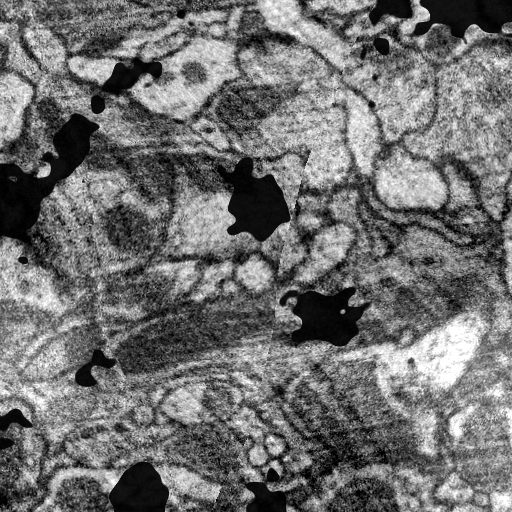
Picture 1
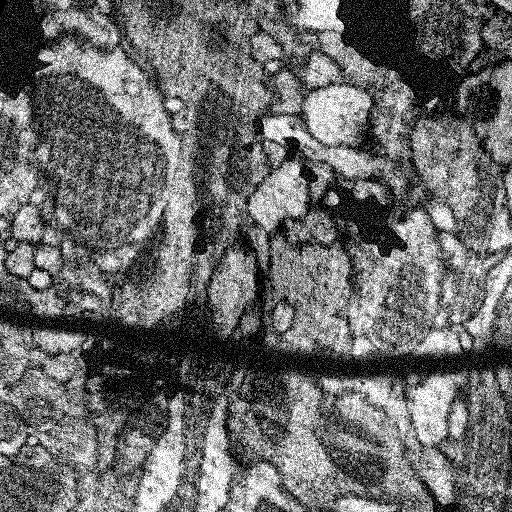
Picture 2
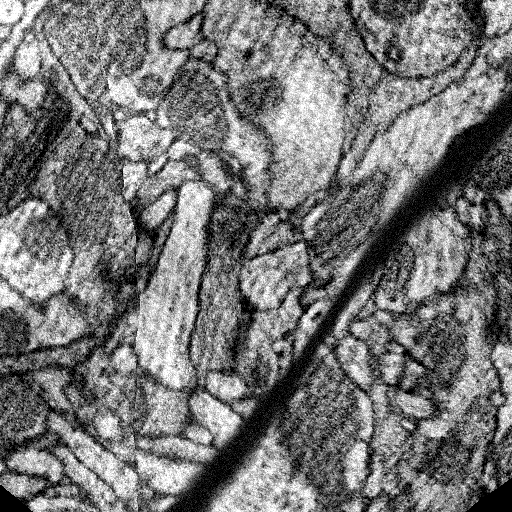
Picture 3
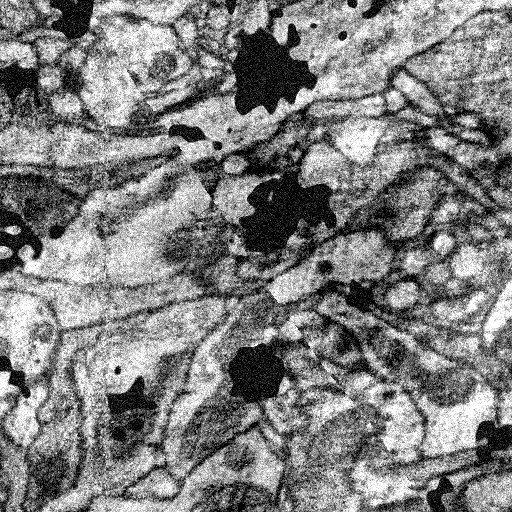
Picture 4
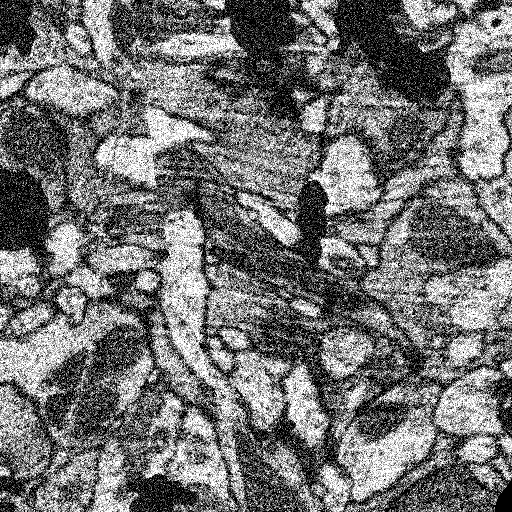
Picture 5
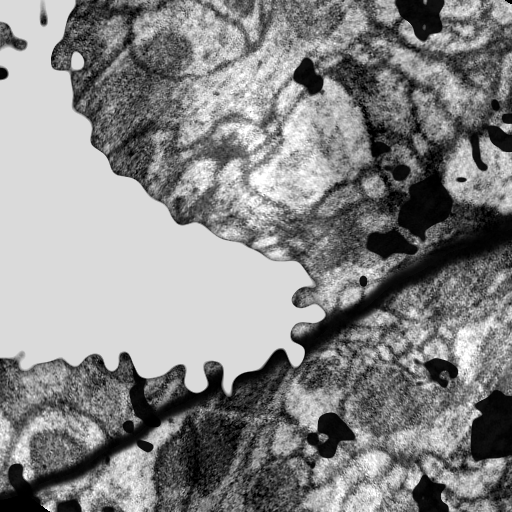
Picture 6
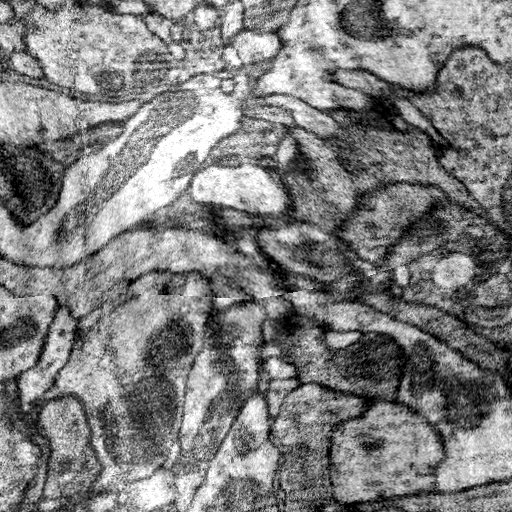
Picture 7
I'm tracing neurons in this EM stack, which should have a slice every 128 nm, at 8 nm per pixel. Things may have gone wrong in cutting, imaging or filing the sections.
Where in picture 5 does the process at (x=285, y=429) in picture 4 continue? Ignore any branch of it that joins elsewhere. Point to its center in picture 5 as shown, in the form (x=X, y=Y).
(x=223, y=358)

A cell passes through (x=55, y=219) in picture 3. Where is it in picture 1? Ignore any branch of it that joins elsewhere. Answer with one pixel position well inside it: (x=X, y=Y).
(x=402, y=87)

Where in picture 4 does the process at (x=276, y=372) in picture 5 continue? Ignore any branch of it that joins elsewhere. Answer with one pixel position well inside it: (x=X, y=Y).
(x=320, y=457)

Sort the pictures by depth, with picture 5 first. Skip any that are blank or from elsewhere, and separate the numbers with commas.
5, 7, 4, 3, 6, 2, 1

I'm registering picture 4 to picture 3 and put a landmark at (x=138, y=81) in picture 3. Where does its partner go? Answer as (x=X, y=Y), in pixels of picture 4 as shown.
(x=244, y=470)

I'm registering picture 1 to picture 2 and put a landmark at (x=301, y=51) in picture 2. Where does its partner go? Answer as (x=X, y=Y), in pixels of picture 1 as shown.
(x=483, y=232)

